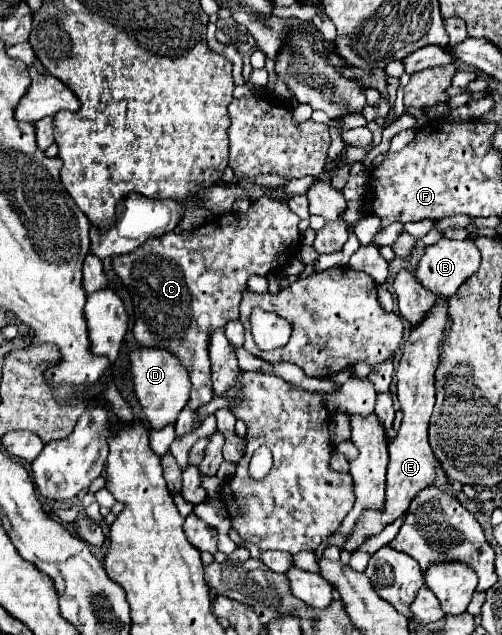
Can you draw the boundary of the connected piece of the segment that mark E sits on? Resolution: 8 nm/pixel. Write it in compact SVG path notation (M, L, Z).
M437 298L437 306L425 316L421 324L411 330L409 340L403 346L403 356L397 366L397 398L401 404L401 426L397 436L389 442L389 468L387 468L387 488L385 488L385 508L383 512L363 512L361 520L357 520L357 528L353 528L353 536L347 538L345 550L355 552L367 538L385 530L385 526L393 524L399 516L405 514L409 502L417 496L419 490L427 488L435 480L435 456L427 442L427 426L431 418L431 410L435 404L435 368L439 362L439 344L443 340L443 328L447 320L447 300Z

